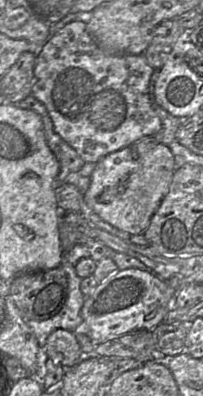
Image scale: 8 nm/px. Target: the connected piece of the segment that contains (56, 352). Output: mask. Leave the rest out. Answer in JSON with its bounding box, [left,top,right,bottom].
[44,328,84,370]

